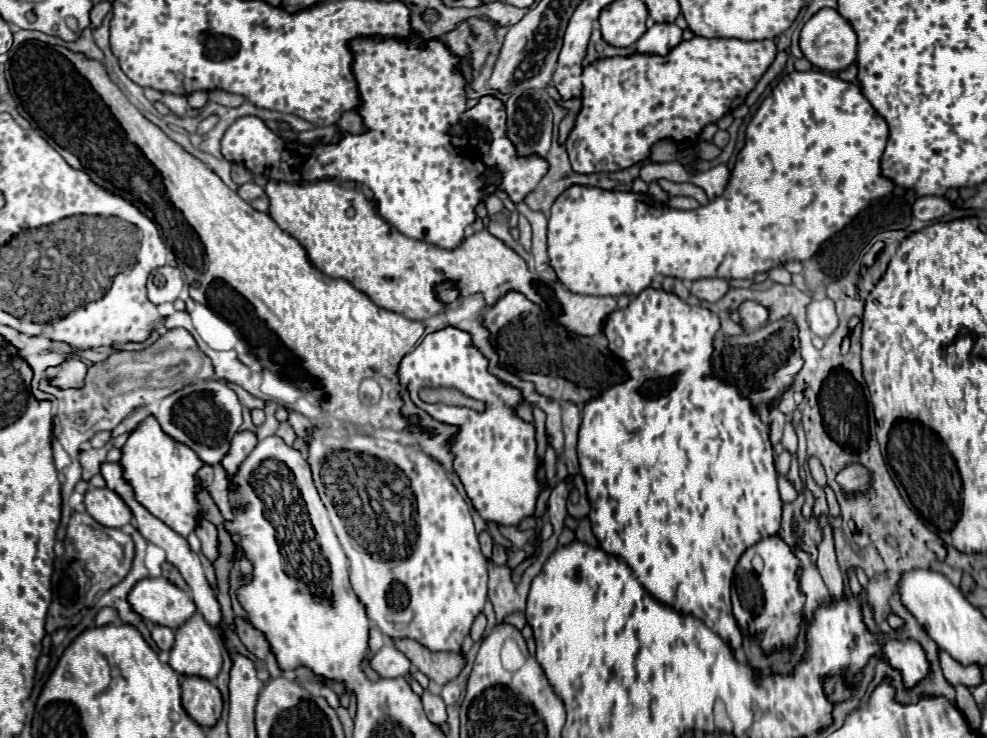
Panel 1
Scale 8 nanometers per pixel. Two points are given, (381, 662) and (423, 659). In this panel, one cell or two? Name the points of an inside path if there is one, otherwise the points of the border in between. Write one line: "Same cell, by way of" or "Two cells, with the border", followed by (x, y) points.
Two cells, with the border (391, 641), (397, 650), (400, 650), (409, 658), (413, 663), (413, 667), (430, 678), (432, 684)

